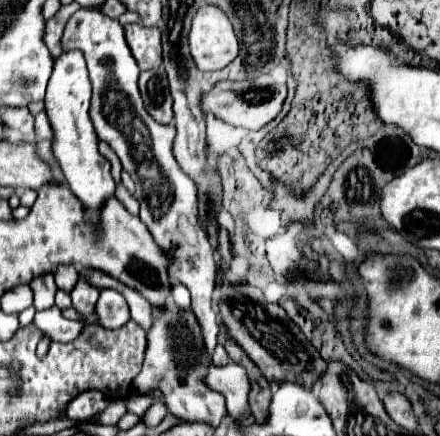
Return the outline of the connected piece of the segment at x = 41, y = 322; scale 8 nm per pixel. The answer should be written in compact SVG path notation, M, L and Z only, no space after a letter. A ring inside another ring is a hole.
M56 306L50 310L36 312L34 324L42 332L46 330L46 334L50 334L50 338L56 342L70 342L70 340L78 338L80 332L84 330L84 322L80 324L78 320L66 320Z

